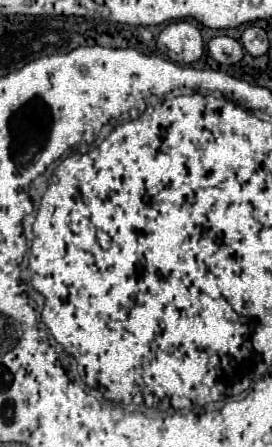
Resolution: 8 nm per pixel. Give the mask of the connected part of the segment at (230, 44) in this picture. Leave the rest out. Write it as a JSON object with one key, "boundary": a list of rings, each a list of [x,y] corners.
{"boundary":[[[216,36],[210,40],[208,44],[208,52],[210,56],[220,62],[220,64],[236,64],[242,60],[244,56],[244,48],[238,40],[230,38],[230,36]]]}

